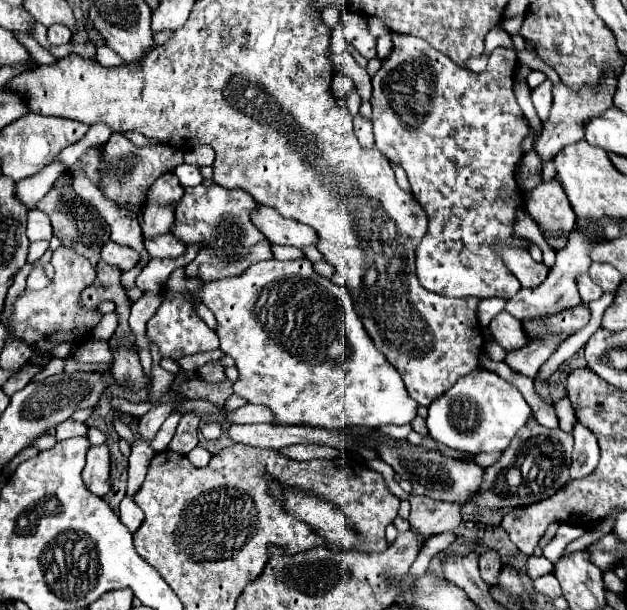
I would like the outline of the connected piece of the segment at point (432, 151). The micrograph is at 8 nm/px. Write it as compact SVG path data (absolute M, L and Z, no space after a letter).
M392 33L392 41L394 41L394 49L390 53L390 57L384 59L382 69L372 77L372 125L374 125L374 143L376 147L394 163L400 165L406 171L406 177L410 181L412 187L412 195L414 199L422 205L422 209L426 211L428 217L428 233L422 239L422 243L416 249L416 271L418 271L418 279L420 283L440 295L446 297L478 297L478 299L488 299L488 297L502 297L502 299L510 299L520 291L520 281L506 269L502 257L498 255L500 245L510 245L510 247L520 247L520 249L528 249L530 247L530 239L520 239L514 237L514 219L516 219L516 211L524 205L524 195L516 183L516 167L524 155L522 151L522 141L528 137L530 127L526 125L526 121L522 119L522 109L516 103L514 97L514 71L516 71L516 51L514 49L506 49L506 47L498 47L492 51L490 59L488 59L488 67L482 73L472 73L464 67L460 67L458 63L454 63L450 57L438 53L434 47L430 47L426 41L412 37L412 35L400 35L400 33Z

